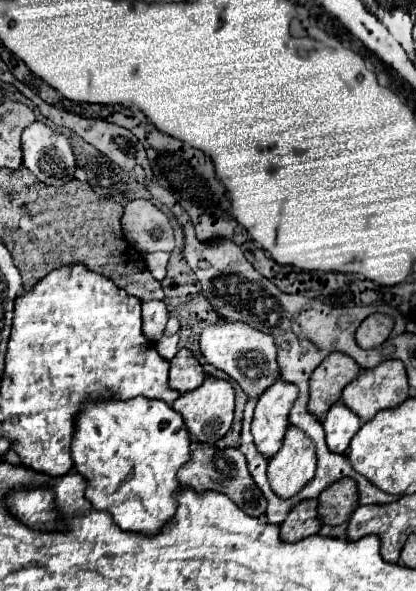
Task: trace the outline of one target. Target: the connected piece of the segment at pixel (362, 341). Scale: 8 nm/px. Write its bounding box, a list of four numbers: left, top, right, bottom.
[357,314,395,348]

